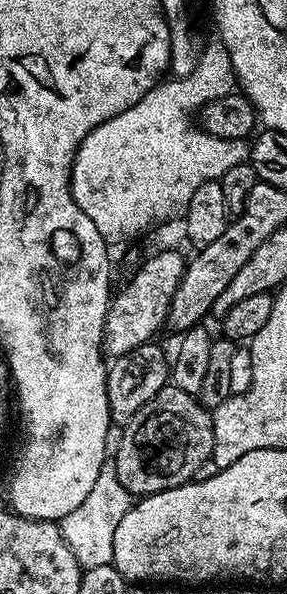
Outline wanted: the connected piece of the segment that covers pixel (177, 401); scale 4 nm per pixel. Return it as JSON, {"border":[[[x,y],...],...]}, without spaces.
{"border":[[[172,383],[164,385],[159,395],[143,403],[120,433],[117,458],[114,461],[112,458],[111,469],[113,465],[116,484],[137,499],[189,484],[199,467],[213,456],[212,412],[194,394],[179,391]]]}

